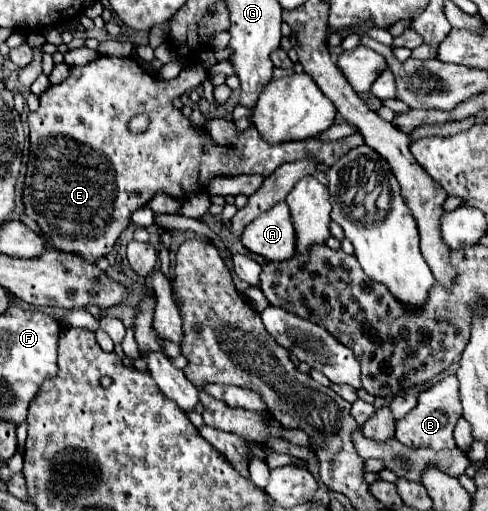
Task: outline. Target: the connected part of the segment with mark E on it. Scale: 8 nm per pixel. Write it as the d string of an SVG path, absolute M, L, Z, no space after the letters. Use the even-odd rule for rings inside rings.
M99 55L95 61L83 67L71 67L71 73L59 85L51 85L39 99L41 105L35 113L29 113L29 163L25 173L23 187L23 203L25 213L39 223L49 239L45 243L49 249L61 251L77 251L89 261L97 261L105 257L119 233L131 223L131 213L143 205L147 205L155 193L167 193L177 201L187 201L201 191L207 191L209 183L215 177L237 177L237 175L261 175L269 177L279 165L289 161L299 161L305 155L317 157L317 161L325 165L333 165L337 157L349 153L349 149L363 143L361 133L353 133L341 141L289 141L271 145L263 141L259 131L251 125L245 131L237 131L235 143L219 145L211 139L205 127L191 125L189 117L185 117L179 109L173 107L171 99L179 97L201 85L207 79L207 71L195 63L185 67L179 77L169 81L159 81L151 77L143 67L139 67L131 57L107 57ZM145 113L149 117L149 127L143 133L133 133L129 129L131 117Z

